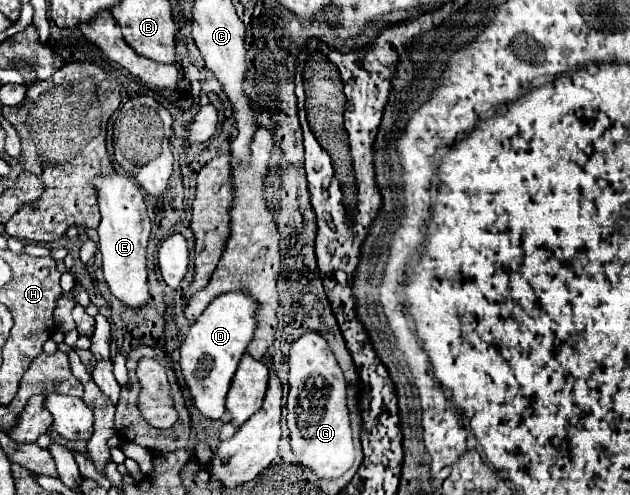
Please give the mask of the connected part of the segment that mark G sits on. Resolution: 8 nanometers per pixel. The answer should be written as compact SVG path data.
M308 331L296 339L288 355L288 429L296 465L308 467L318 479L338 479L354 463L350 415L346 407L346 379L326 339Z

